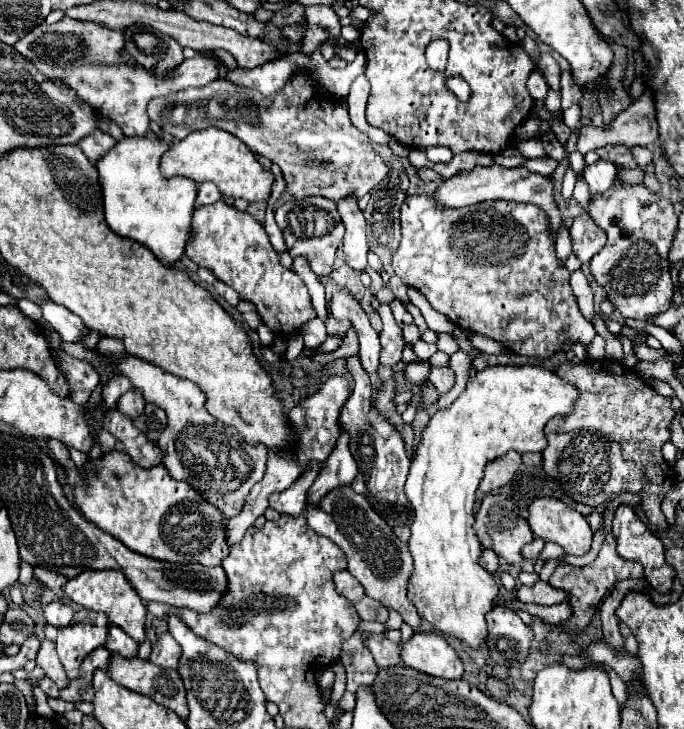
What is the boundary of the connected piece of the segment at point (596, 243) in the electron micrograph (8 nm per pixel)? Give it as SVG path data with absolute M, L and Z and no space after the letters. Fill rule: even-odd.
M580 214L572 226L570 226L570 238L572 238L572 248L574 256L580 262L590 262L592 256L604 246L606 234L602 228L594 224L594 220L588 214Z

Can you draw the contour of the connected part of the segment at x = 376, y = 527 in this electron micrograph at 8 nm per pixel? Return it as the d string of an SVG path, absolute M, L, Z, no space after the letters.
M338 486L330 490L318 504L306 504L306 520L308 526L320 534L330 538L338 544L348 560L348 572L360 580L366 594L386 608L394 608L402 614L404 622L410 624L414 630L420 626L420 616L406 598L406 580L410 576L412 560L406 544L402 544L392 528L370 508L368 500L354 492L350 486Z

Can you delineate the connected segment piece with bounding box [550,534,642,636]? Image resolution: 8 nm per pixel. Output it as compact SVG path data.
M612 534L606 536L606 540L604 540L604 544L600 548L600 554L588 566L572 568L568 564L560 564L556 568L556 572L550 576L550 584L554 584L554 588L560 588L560 590L568 592L568 604L572 606L572 616L564 624L560 624L564 628L564 632L568 636L578 636L582 630L586 630L586 626L590 624L598 604L602 602L606 592L614 586L614 582L628 580L628 578L642 578L642 566L632 562L632 560L622 560L616 554L616 544L614 544L614 536Z

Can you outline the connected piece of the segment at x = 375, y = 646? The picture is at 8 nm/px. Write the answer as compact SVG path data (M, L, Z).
M364 634L364 644L372 652L372 656L380 668L394 666L394 664L402 662L398 644L390 642L384 634Z

